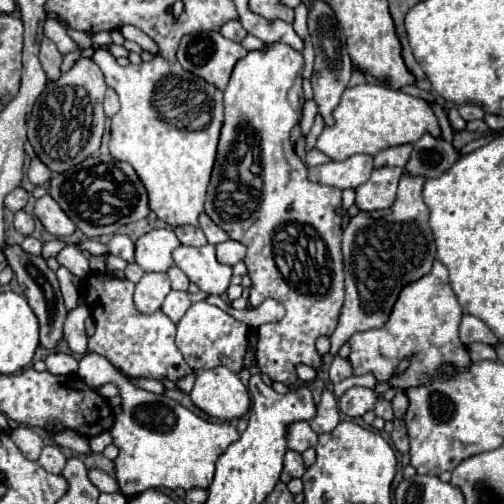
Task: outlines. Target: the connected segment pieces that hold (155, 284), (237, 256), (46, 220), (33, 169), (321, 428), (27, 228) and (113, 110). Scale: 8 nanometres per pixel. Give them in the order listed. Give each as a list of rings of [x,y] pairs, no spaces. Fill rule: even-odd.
[[[144,273],[144,277],[136,283],[134,305],[142,313],[154,313],[162,307],[168,293],[170,279],[166,273]]]
[[[224,241],[224,243],[218,243],[216,245],[216,257],[220,263],[226,263],[226,265],[236,265],[238,261],[242,261],[246,255],[246,247],[238,241]]]
[[[44,195],[36,201],[34,215],[40,219],[42,227],[54,237],[66,237],[76,231],[76,225],[68,219],[68,215],[58,207],[58,203],[50,195]]]
[[[32,159],[30,169],[28,169],[28,179],[30,179],[30,183],[34,183],[34,185],[44,185],[46,181],[50,181],[50,175],[52,175],[52,171],[50,171],[40,159]]]
[[[330,391],[322,393],[322,401],[318,405],[318,413],[314,419],[310,419],[310,427],[320,435],[320,433],[330,433],[340,421],[338,415],[338,403],[336,397]]]
[[[18,211],[18,213],[14,215],[14,227],[16,227],[16,231],[22,233],[22,235],[32,235],[32,231],[35,229],[34,219],[32,216],[29,216],[28,213]]]
[[[108,87],[108,91],[106,91],[106,99],[104,99],[104,111],[106,111],[106,115],[108,115],[108,117],[114,117],[114,115],[118,113],[118,109],[120,109],[118,95],[116,95],[116,91],[114,91],[114,89],[110,89],[110,87]]]

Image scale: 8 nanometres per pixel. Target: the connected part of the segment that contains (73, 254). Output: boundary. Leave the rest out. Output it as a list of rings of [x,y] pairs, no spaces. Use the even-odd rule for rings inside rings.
[[[68,245],[58,253],[58,263],[64,265],[72,275],[86,277],[88,275],[88,259],[82,255],[82,251],[76,245]]]

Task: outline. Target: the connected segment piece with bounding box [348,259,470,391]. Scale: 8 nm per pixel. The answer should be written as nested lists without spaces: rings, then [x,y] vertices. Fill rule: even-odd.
[[[436,259],[430,273],[402,287],[390,319],[382,327],[354,333],[350,337],[350,363],[354,367],[354,375],[374,373],[380,383],[392,379],[394,389],[406,391],[408,387],[428,383],[446,363],[454,365],[456,369],[466,369],[470,365],[470,357],[466,347],[458,339],[458,327],[462,317],[464,309],[460,307],[450,287],[448,269]],[[404,357],[412,357],[408,371],[402,377],[392,377],[394,367]]]

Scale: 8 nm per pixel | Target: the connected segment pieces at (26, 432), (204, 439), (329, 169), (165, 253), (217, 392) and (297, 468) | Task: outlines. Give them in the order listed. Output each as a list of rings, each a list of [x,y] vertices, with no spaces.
[[[18,425],[14,431],[12,431],[12,441],[18,445],[18,449],[24,453],[26,459],[30,461],[36,461],[40,457],[40,451],[44,447],[44,441],[42,437],[38,435],[33,427],[26,425]]]
[[[84,355],[80,359],[78,377],[92,389],[106,383],[114,383],[120,389],[122,411],[114,415],[110,435],[118,447],[118,457],[114,459],[116,481],[126,497],[138,495],[152,487],[182,487],[186,491],[192,487],[206,489],[214,479],[216,459],[240,437],[230,423],[204,421],[166,395],[156,395],[134,387],[102,355]]]
[[[352,155],[346,161],[328,161],[324,165],[310,167],[308,179],[338,189],[356,189],[370,179],[372,169],[374,165],[370,155]]]
[[[154,229],[136,241],[134,263],[144,271],[168,271],[174,265],[172,251],[180,245],[172,229]]]
[[[228,367],[200,371],[190,397],[198,409],[222,421],[240,419],[250,409],[248,389]]]
[[[286,451],[286,455],[284,455],[284,469],[282,469],[280,481],[290,483],[294,477],[302,477],[304,471],[306,471],[306,467],[304,467],[302,455],[296,453],[296,451]]]

